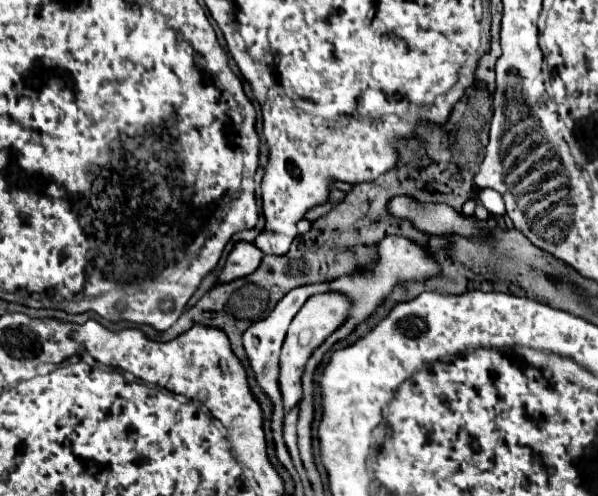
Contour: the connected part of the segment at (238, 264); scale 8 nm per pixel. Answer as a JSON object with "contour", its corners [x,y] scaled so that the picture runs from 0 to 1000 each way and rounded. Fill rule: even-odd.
{"contour":[[[395,490],[388,510],[381,514],[381,526],[375,542],[365,554],[365,571],[385,571],[391,563],[401,563],[408,554],[418,554],[421,546],[431,542],[435,526],[441,514],[421,494],[421,490]]]}

